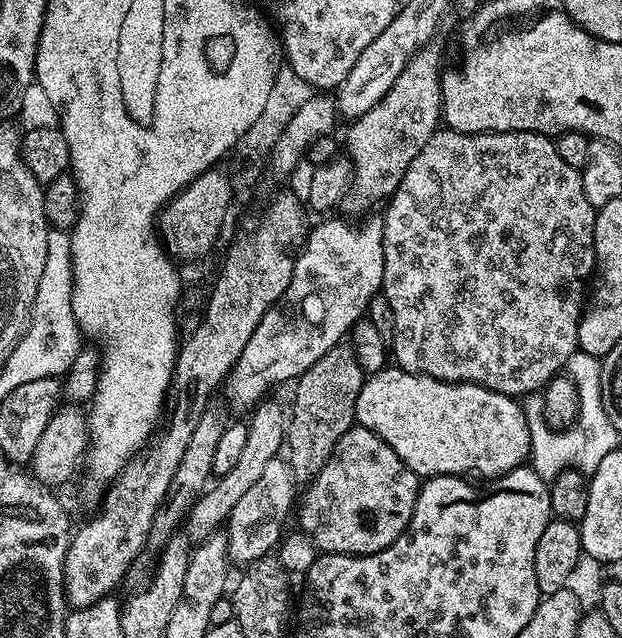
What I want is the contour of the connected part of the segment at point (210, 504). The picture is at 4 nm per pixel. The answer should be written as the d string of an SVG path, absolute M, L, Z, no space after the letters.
M261 400L249 414L249 417L251 417L248 418L248 439L244 442L240 460L233 465L232 471L228 471L228 475L217 478L190 509L186 525L188 529L190 527L188 537L191 542L202 542L206 537L210 537L216 531L221 530L225 521L230 518L232 507L236 507L236 502L260 480L260 474L263 473L264 466L272 463L272 459L283 452L286 439L284 409L270 400Z

